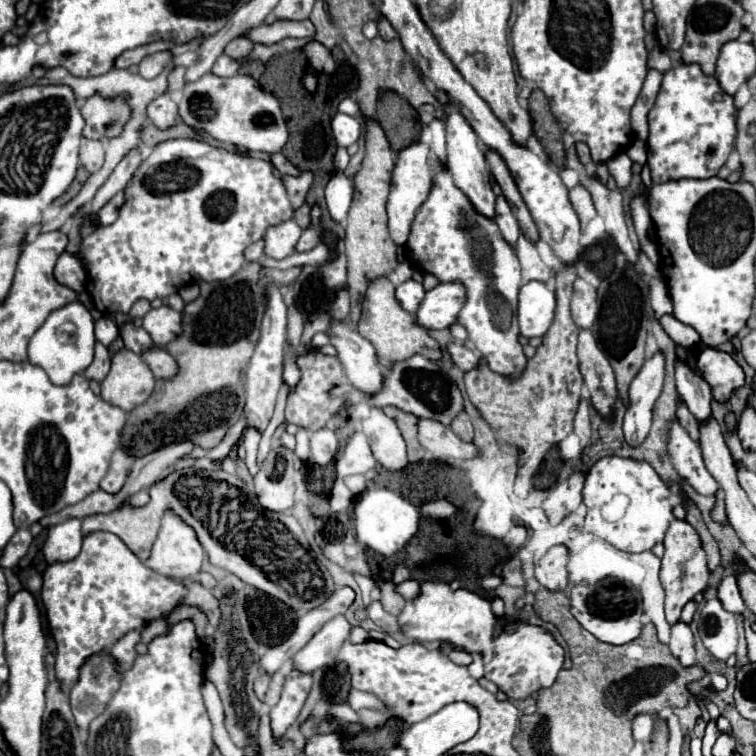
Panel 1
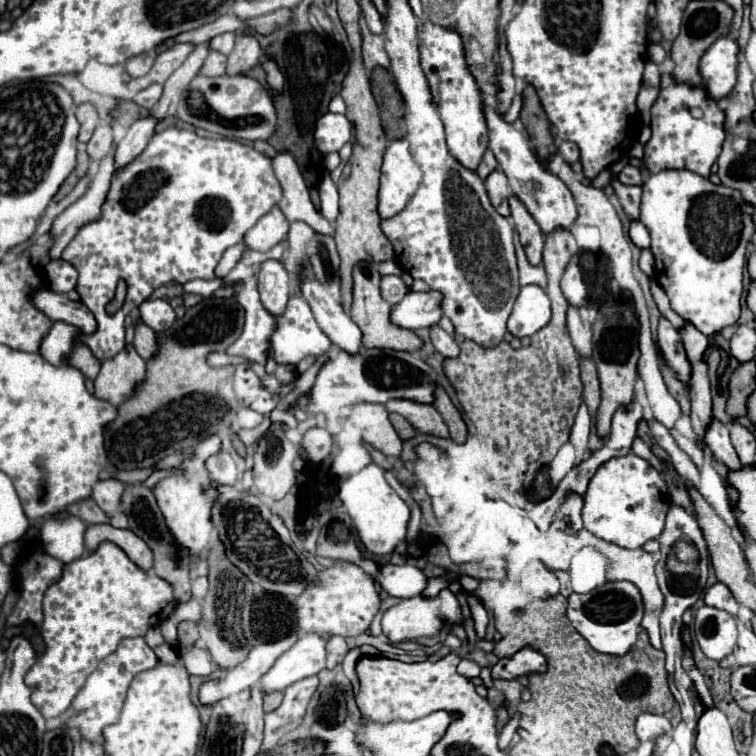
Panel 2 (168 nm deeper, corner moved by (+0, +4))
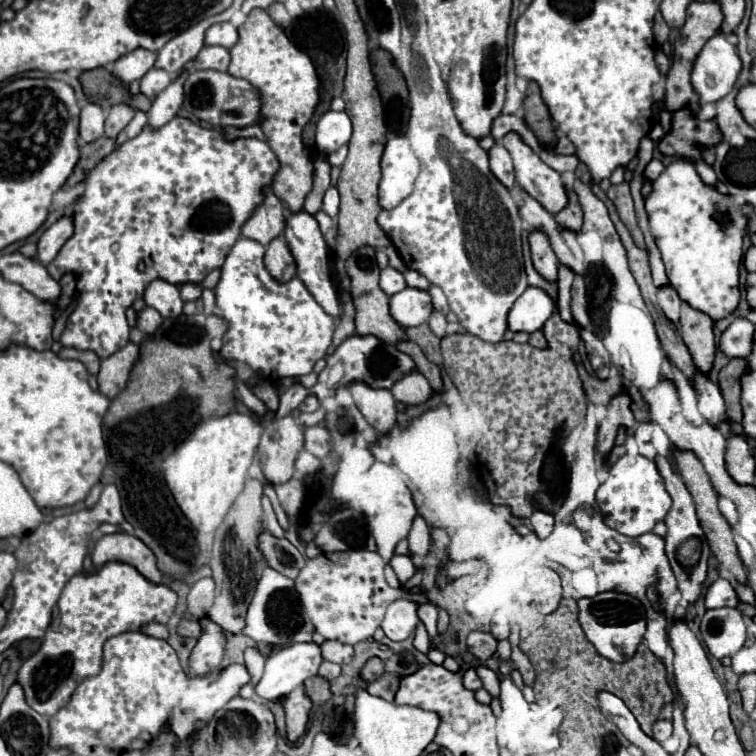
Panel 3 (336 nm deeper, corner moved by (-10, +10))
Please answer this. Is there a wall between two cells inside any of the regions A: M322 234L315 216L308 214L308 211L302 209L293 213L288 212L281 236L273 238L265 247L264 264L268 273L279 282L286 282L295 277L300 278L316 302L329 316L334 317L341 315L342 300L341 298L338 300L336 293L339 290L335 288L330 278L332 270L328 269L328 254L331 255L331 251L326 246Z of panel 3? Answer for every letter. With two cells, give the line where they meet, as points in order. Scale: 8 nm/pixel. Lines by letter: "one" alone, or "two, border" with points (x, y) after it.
A: two, border (281, 234), (295, 262), (296, 276)

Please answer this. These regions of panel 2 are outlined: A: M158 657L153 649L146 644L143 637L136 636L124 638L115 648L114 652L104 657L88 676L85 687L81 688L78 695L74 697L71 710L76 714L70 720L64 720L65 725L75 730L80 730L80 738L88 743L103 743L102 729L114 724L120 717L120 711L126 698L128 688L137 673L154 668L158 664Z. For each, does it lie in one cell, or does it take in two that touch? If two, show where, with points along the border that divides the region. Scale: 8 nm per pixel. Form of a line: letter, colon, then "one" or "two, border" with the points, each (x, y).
A: one

